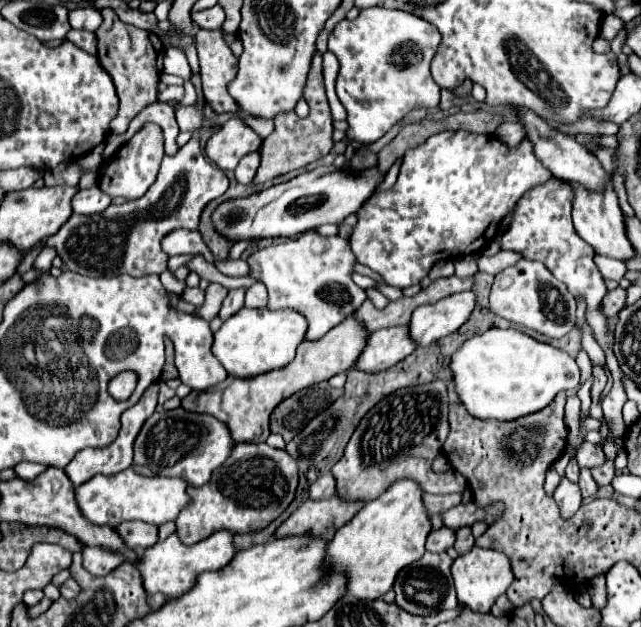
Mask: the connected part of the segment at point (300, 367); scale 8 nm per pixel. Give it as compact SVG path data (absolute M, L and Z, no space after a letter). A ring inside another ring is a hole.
M349 317L341 325L333 327L325 337L321 337L317 341L305 339L305 343L301 343L301 347L297 347L297 357L293 359L293 363L285 365L283 369L267 371L267 373L247 377L247 379L227 375L225 381L205 389L205 391L191 391L181 401L181 407L191 413L207 413L207 415L219 419L221 423L227 425L231 439L235 443L253 443L259 439L265 441L269 437L269 415L273 413L273 409L281 401L285 401L289 395L309 387L309 385L329 381L333 375L351 369L357 355L361 353L361 347L365 347L365 339L367 339L365 331L361 331L361 327L357 327L357 323L353 323L353 317Z

